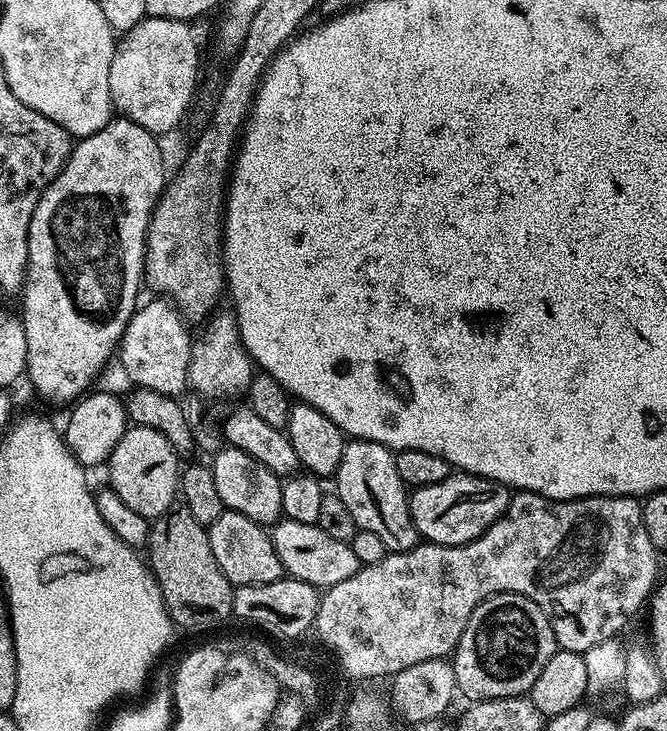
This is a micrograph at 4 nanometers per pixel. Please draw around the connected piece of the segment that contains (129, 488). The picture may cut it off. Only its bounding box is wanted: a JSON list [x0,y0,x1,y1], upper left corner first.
[106,426,182,518]

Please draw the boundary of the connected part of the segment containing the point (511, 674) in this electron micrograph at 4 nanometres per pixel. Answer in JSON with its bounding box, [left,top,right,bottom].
[451,594,558,702]

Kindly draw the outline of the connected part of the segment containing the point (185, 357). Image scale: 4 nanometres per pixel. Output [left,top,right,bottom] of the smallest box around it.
[118,298,194,396]

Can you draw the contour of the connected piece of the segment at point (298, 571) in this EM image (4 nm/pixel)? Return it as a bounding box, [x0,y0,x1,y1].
[270,518,362,590]

